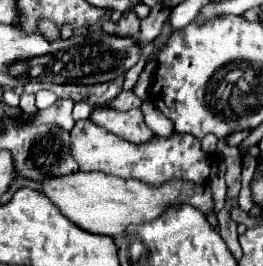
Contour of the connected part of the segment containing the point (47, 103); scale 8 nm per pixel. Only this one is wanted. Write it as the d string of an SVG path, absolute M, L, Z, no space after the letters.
M39 91L35 97L37 97L37 109L47 109L57 101L57 95L51 91Z

